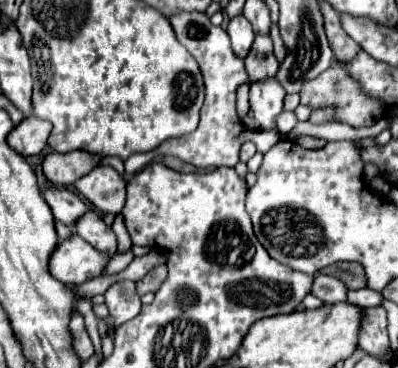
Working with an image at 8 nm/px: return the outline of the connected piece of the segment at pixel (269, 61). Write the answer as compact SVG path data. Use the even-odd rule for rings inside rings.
M257 36L249 56L245 58L245 70L249 74L249 82L263 82L265 78L273 78L277 74L279 62L273 54L273 44L269 36Z

